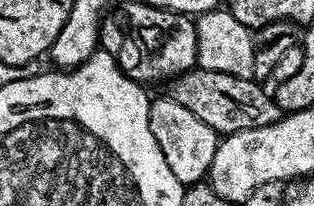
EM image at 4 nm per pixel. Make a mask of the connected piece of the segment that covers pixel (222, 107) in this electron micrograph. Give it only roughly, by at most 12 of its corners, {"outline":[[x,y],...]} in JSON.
{"outline":[[193,68],[170,97],[217,135],[282,112],[252,78]]}

